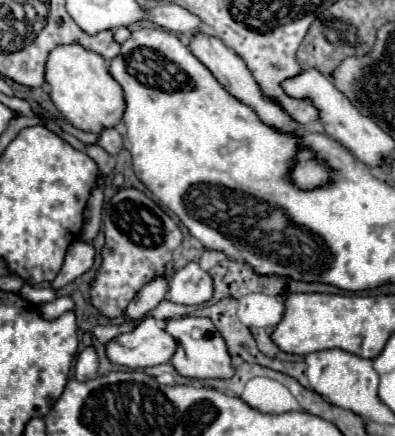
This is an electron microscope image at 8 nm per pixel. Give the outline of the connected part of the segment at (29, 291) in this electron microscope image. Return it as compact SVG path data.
M25 284L19 294L28 302L36 305L50 302L56 298L56 291L51 287L38 288L29 284Z

